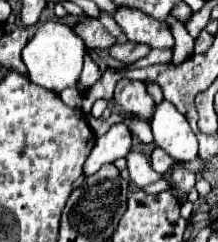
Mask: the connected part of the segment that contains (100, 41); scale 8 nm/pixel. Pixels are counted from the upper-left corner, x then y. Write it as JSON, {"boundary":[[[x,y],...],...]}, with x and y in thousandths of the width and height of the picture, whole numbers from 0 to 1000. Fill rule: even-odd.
{"boundary":[[[385,74],[349,99],[349,140],[394,174],[394,198],[505,198],[532,157],[486,132],[486,116],[440,74]]]}

